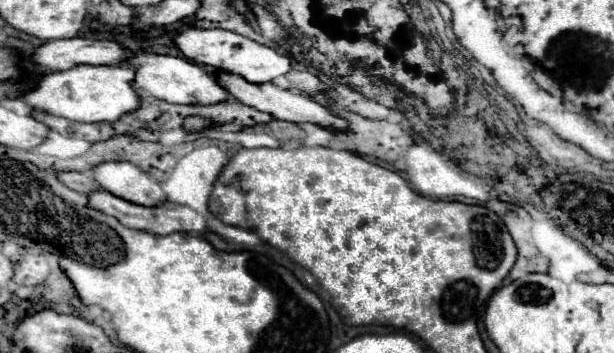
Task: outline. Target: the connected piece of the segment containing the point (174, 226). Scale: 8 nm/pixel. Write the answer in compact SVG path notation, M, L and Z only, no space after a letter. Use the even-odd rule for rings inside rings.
M96 190L88 194L88 206L104 212L108 216L114 216L120 224L134 228L134 230L144 230L150 234L172 234L172 232L204 232L206 230L206 218L202 214L198 214L196 210L182 206L182 204L174 204L174 202L162 202L158 206L140 206L134 202L128 202L124 198L118 198L106 190Z

